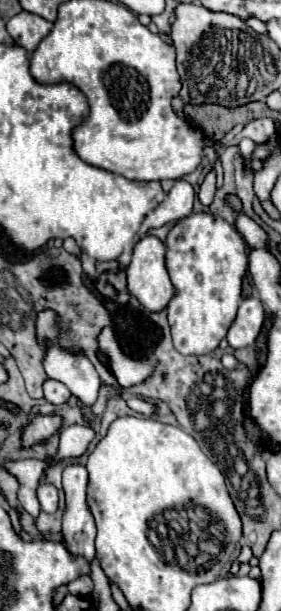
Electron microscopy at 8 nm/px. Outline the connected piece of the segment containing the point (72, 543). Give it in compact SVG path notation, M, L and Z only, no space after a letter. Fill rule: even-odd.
M70 463L62 473L62 487L66 495L66 513L64 513L64 545L74 553L82 555L86 561L94 557L94 537L96 525L86 505L86 485L88 473L82 465Z

